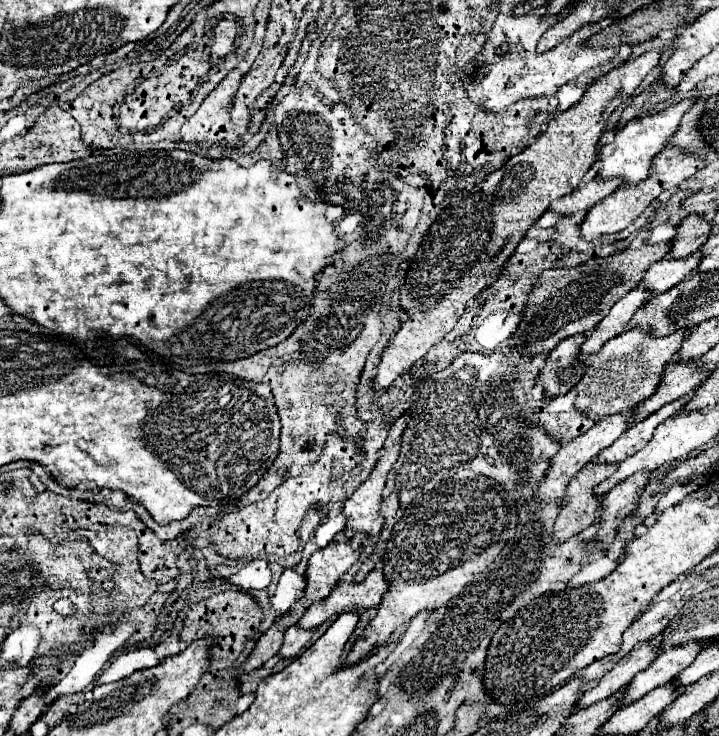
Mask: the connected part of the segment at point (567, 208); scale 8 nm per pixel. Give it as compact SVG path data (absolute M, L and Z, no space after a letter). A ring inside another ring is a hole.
M596 176L588 180L584 186L572 190L568 196L554 200L550 204L550 210L560 212L564 216L574 216L578 210L592 208L596 202L600 202L604 196L614 192L618 186L620 186L620 180L600 180L600 176Z

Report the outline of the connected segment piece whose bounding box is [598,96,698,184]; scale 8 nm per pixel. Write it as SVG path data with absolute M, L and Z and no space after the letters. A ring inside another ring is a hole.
M698 96L688 98L676 106L670 106L666 110L654 112L654 114L646 114L642 118L636 118L632 122L628 122L624 128L620 128L616 132L616 140L602 146L602 156L600 156L600 176L602 178L614 178L620 176L626 184L638 184L642 180L648 178L650 166L654 156L658 156L658 152L666 146L666 142L676 134L682 116L690 110L690 106L696 102Z

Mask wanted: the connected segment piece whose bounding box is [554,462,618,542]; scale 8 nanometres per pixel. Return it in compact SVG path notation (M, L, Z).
M618 462L612 464L586 464L584 470L572 478L568 484L564 504L556 518L554 540L566 542L574 534L586 530L600 516L600 496L596 496L596 484L610 478L618 468Z

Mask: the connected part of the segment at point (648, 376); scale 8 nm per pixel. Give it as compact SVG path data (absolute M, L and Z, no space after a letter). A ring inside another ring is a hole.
M630 328L628 332L608 340L600 352L588 356L588 370L578 382L576 408L588 418L600 420L644 402L648 396L652 396L652 392L656 392L662 380L662 372L672 356L680 350L684 336L686 330L658 338L650 328Z

